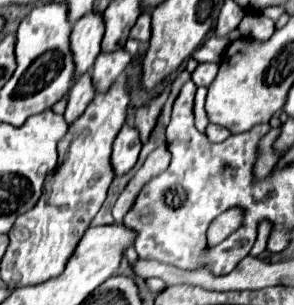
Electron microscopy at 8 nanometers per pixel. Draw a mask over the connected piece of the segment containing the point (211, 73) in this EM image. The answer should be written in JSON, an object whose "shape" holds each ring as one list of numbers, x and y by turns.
{"shape":[[208,62,208,64,198,64,198,68,192,72,192,80,196,86,210,86,212,80,216,78,218,72,218,64,216,62]]}

